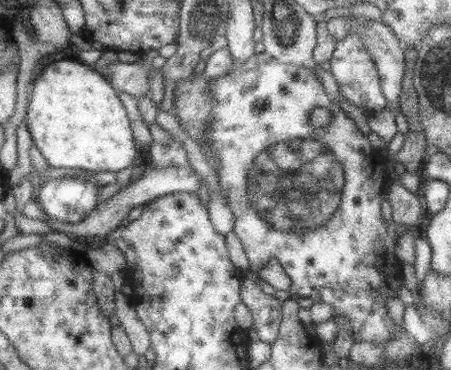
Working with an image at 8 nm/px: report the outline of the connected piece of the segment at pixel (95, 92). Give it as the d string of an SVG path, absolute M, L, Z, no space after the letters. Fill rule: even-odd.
M64 59L52 63L36 76L33 83L32 101L28 105L26 122L35 144L42 150L44 157L52 167L85 169L88 172L122 171L133 168L138 155L142 155L136 147L132 123L128 111L118 97L119 91L109 78L100 75L94 68L79 62L77 59Z

